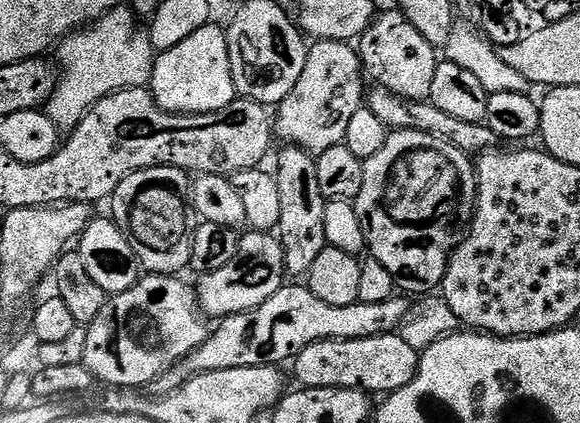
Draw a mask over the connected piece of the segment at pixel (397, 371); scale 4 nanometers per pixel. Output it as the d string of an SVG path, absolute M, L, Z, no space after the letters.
M401 333L359 339L329 339L308 345L292 360L297 386L356 389L374 397L385 397L391 391L404 389L416 377L420 352L404 341Z

